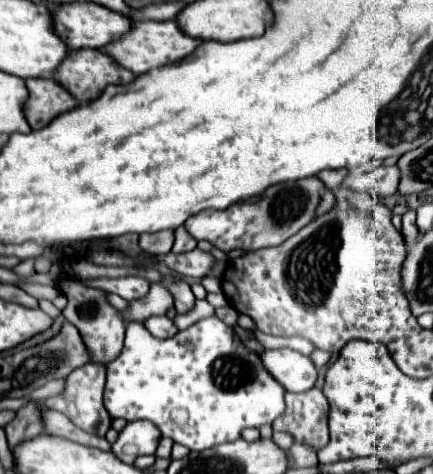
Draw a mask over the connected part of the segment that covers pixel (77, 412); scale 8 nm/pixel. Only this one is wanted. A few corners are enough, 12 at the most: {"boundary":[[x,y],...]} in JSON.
{"boundary":[[89,362],[65,378],[45,406],[77,428],[105,436],[105,366]]}

